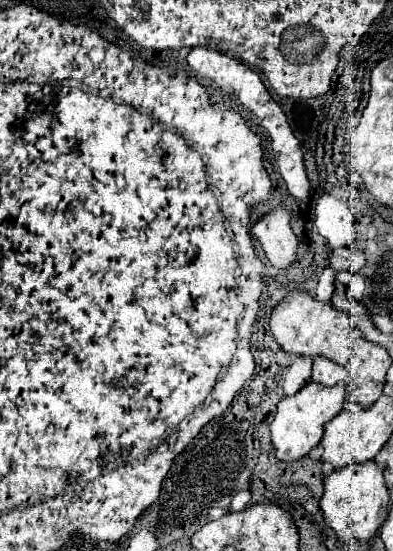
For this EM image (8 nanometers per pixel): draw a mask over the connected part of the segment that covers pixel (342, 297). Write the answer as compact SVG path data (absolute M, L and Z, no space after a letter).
M335 281L335 293L333 293L333 307L335 309L339 309L339 311L345 311L345 309L349 309L349 299L347 299L347 293L345 293L345 285L343 283L339 283L339 281Z

